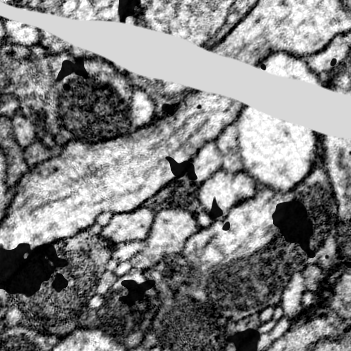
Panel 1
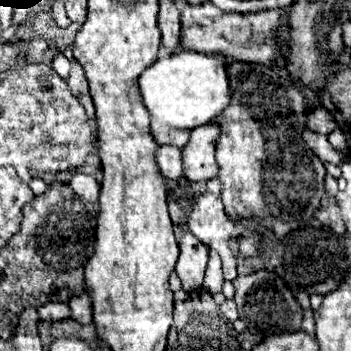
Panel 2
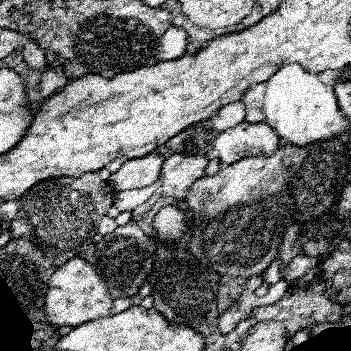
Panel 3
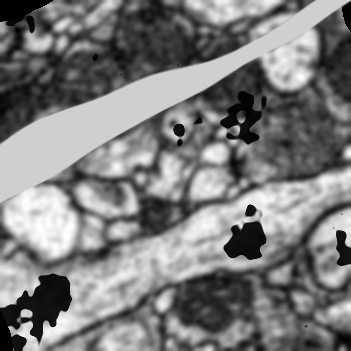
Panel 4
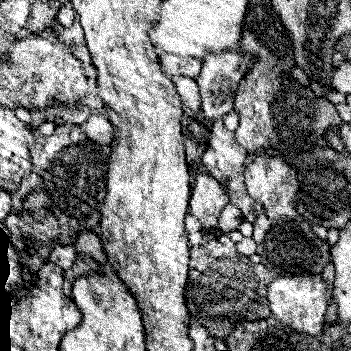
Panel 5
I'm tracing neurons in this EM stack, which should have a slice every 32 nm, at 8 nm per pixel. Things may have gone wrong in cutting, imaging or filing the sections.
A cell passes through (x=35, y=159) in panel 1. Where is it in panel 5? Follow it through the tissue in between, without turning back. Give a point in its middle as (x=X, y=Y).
(x=88, y=243)

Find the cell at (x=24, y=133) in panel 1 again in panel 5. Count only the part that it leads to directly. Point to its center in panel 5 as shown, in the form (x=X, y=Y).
(x=64, y=257)

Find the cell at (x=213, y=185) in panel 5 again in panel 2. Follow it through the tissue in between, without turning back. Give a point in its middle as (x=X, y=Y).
(x=194, y=255)

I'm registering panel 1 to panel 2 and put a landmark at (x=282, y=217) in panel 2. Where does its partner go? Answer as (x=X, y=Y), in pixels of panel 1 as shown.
(x=211, y=291)

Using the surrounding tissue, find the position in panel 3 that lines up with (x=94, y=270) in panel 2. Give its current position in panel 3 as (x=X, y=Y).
(x=92, y=84)

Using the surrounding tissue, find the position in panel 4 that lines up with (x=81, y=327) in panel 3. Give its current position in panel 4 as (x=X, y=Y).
(x=277, y=7)

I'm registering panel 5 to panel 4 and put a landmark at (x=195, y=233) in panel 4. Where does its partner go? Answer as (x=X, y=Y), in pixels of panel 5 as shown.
(x=165, y=173)

